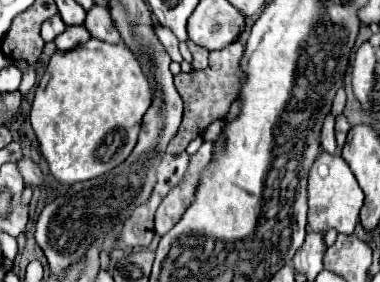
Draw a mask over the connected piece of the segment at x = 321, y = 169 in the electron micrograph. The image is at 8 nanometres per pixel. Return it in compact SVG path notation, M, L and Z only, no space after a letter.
M322 150L310 168L308 178L308 228L322 234L326 234L330 228L334 228L338 234L352 234L358 226L358 212L362 208L362 202L364 192L358 186L356 176L346 160L338 154L332 156Z

